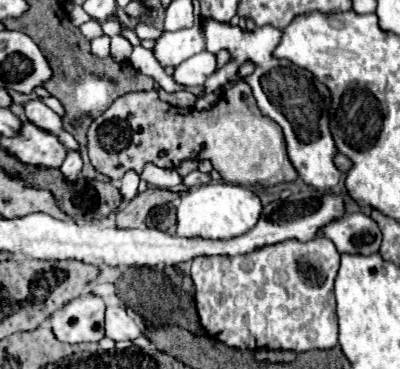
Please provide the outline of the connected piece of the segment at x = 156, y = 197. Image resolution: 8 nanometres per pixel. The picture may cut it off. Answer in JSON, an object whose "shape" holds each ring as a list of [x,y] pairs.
{"shape":[[[148,188],[148,190],[144,190],[144,192],[140,192],[136,198],[132,198],[118,214],[116,214],[116,226],[118,228],[138,228],[142,222],[144,222],[144,218],[146,218],[146,214],[156,206],[156,204],[166,204],[166,202],[172,202],[172,200],[176,200],[176,198],[180,198],[184,192],[188,192],[188,190],[182,190],[182,192],[172,192],[172,190],[166,190],[166,188]]]}

